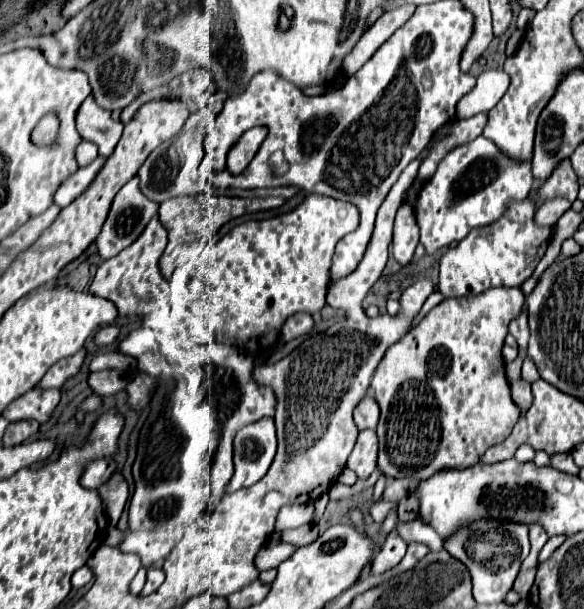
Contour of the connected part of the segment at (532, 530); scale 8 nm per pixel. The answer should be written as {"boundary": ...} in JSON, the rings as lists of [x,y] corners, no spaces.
{"boundary":[[[531,525],[529,527],[529,539],[531,539],[531,555],[537,557],[537,553],[541,551],[541,547],[547,543],[547,533],[543,531],[543,527],[537,527],[537,525]]]}

